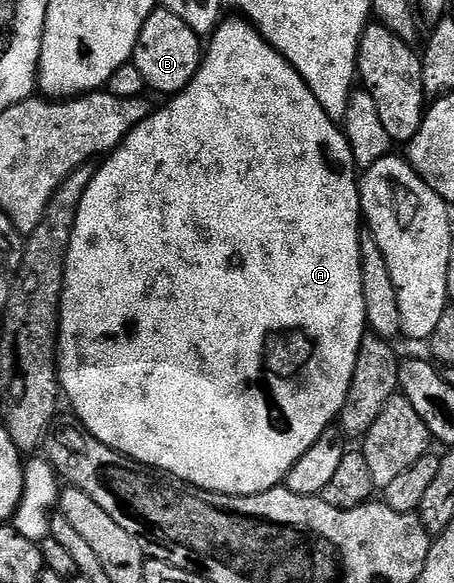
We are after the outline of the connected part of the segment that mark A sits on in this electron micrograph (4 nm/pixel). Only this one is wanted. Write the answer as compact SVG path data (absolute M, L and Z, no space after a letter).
M226 19L226 20L223 20L223 21L222 21L222 22L221 22L221 24L219 24L219 26L218 26L218 28L217 28L217 29L215 29L215 30L214 30L214 32L213 32L213 33L211 33L211 34L209 34L209 37L208 37L208 44L207 44L207 45L206 45L206 46L205 46L205 49L204 49L204 52L203 52L203 54L202 54L202 61L201 61L201 62L200 62L200 64L199 64L199 65L198 65L198 70L197 70L197 71L196 71L196 75L195 75L195 76L194 76L194 78L192 78L192 80L190 80L190 82L188 82L188 84L187 84L187 85L186 85L186 86L185 86L185 87L183 87L183 89L181 89L181 91L179 91L179 93L175 93L175 94L173 94L173 96L171 96L171 97L170 97L170 98L169 98L169 100L167 100L167 101L170 101L170 102L168 102L168 103L167 103L167 105L166 105L166 106L164 106L164 107L163 107L163 109L158 109L158 108L155 108L155 109L154 109L154 110L153 110L153 111L151 111L151 112L150 112L150 113L149 113L149 115L148 115L148 116L146 116L146 117L145 117L145 119L143 119L143 120L142 120L142 121L141 121L141 123L140 123L140 124L139 124L139 125L137 125L137 126L136 126L136 127L135 127L135 129L131 129L131 130L130 130L130 132L129 132L129 133L127 133L127 134L126 134L126 138L124 138L124 139L123 139L123 141L122 141L122 142L120 142L120 143L119 143L119 144L118 144L118 148L117 148L117 149L115 149L115 150L113 150L113 152L111 152L111 153L110 153L110 154L109 154L109 156L107 156L107 157L106 157L106 158L105 158L105 160L103 160L103 161L106 161L106 160L107 160L107 161L106 161L106 162L104 162L104 163L103 163L103 165L102 165L102 166L101 166L101 165L100 165L100 164L99 164L99 165L98 165L98 166L97 166L97 169L96 169L96 172L95 172L95 174L94 174L94 178L93 178L93 179L91 179L91 180L90 180L90 182L89 182L89 183L88 183L88 191L84 191L84 199L80 199L80 211L76 211L76 223L75 223L75 224L74 224L74 226L73 226L73 227L72 227L72 231L71 231L71 232L70 232L70 246L69 246L69 247L68 247L68 251L67 251L67 252L66 252L66 278L65 278L65 279L64 279L64 283L63 283L63 284L62 284L62 304L61 304L61 306L60 306L60 308L59 308L59 311L58 311L58 356L57 356L57 358L56 358L56 360L57 360L57 362L58 362L58 383L59 383L59 386L60 386L60 389L61 389L61 392L62 392L62 393L63 393L63 394L64 394L64 397L65 397L65 400L66 400L66 397L67 397L67 399L68 399L68 400L70 400L70 405L71 405L71 407L72 407L72 408L74 408L74 413L75 413L75 415L76 415L76 416L78 416L78 417L79 417L79 418L78 418L78 417L75 417L75 418L77 418L77 420L78 420L78 421L79 421L79 422L80 422L80 424L81 424L81 426L82 426L82 428L83 428L83 429L87 429L87 430L88 430L88 432L90 432L90 433L91 433L91 435L93 435L93 436L94 436L94 437L95 437L95 438L96 438L96 439L100 439L100 443L104 443L104 444L105 444L105 445L107 445L107 446L108 446L108 447L112 447L112 448L113 448L113 449L114 449L114 450L115 450L115 451L117 451L117 452L118 452L118 453L123 453L123 454L124 454L124 456L125 456L125 457L130 457L130 458L131 458L131 459L132 459L132 460L133 460L133 461L138 461L138 462L140 462L140 463L141 463L141 464L142 464L142 465L150 465L150 466L151 466L151 467L153 467L153 469L161 469L161 470L162 470L162 472L164 472L164 473L171 473L171 474L172 474L172 475L173 475L173 477L179 477L179 478L180 478L180 479L181 479L181 480L182 480L182 481L187 481L187 482L188 482L188 483L189 483L189 484L190 484L190 485L194 485L194 486L195 486L195 487L197 487L197 488L198 488L198 489L206 489L206 490L207 490L207 491L209 491L209 492L210 492L210 493L223 493L223 494L224 494L224 495L228 495L228 496L229 496L229 497L247 497L247 496L248 496L248 495L256 495L256 494L257 494L257 493L263 493L263 492L264 492L264 491L268 491L268 490L269 490L269 489L277 489L277 488L279 488L279 486L281 486L281 485L282 485L282 484L283 484L283 482L285 482L285 479L286 479L286 476L287 476L287 475L288 475L288 471L289 471L289 470L290 470L290 468L291 468L291 467L292 467L292 463L296 463L296 459L300 459L300 455L304 455L304 451L308 451L308 447L312 447L312 443L316 443L316 439L320 439L320 435L324 435L324 431L325 431L325 430L326 430L326 429L329 429L329 428L331 428L331 426L333 426L333 425L334 425L334 424L335 424L335 422L337 422L337 419L338 419L338 415L339 415L339 413L341 413L341 412L342 412L342 408L343 408L343 407L344 407L344 399L348 399L348 387L349 387L349 386L350 386L350 384L351 384L351 383L352 383L352 375L353 375L353 374L354 374L354 372L355 372L355 371L356 371L356 355L357 355L357 354L358 354L358 352L359 352L359 351L360 351L360 343L361 343L361 342L362 342L362 338L363 338L363 337L365 337L365 336L367 336L367 333L368 333L368 326L367 326L367 323L366 323L366 312L365 312L365 311L364 311L364 287L363 287L363 286L362 286L362 280L361 280L361 279L360 279L360 263L361 263L361 262L362 262L362 260L361 260L361 259L360 259L360 243L361 243L361 242L362 242L362 237L361 237L361 236L360 236L360 232L359 232L359 233L358 233L358 221L359 221L359 225L360 225L360 222L361 222L361 221L362 221L362 220L363 220L363 215L362 215L362 194L361 194L361 192L360 192L360 173L359 173L359 170L358 170L358 169L357 169L357 168L356 168L356 166L355 166L355 164L354 164L354 156L353 156L353 155L352 155L352 151L351 151L351 150L350 150L350 144L349 144L349 143L348 143L348 139L347 139L347 138L346 138L346 135L345 135L345 132L343 132L343 130L342 130L342 129L341 129L341 128L339 128L339 126L338 126L338 125L337 125L337 124L336 124L336 121L335 121L335 118L332 118L332 117L330 117L330 116L328 116L328 114L327 114L327 113L326 113L326 112L325 112L325 111L324 111L324 107L320 107L320 103L316 103L316 95L312 95L312 91L311 91L311 90L310 90L310 88L309 88L309 87L308 87L308 83L304 83L304 79L300 79L300 75L299 75L299 74L298 74L298 72L297 72L297 71L296 71L296 67L292 67L292 63L288 63L288 59L284 59L284 55L280 55L280 54L279 54L279 53L277 53L277 52L276 52L276 50L275 50L275 49L274 49L274 48L273 48L273 47L272 47L272 46L270 46L270 44L269 44L269 43L268 43L268 42L266 42L266 40L264 40L264 38L263 38L263 37L262 37L262 36L260 36L260 35L259 35L259 34L258 34L258 32L256 32L256 30L255 30L255 29L254 29L254 27L253 27L253 25L251 25L251 24L250 24L250 22L249 22L249 21L247 21L247 20L245 20L245 19L234 19L234 20L238 20L238 21L229 21L229 19Z

